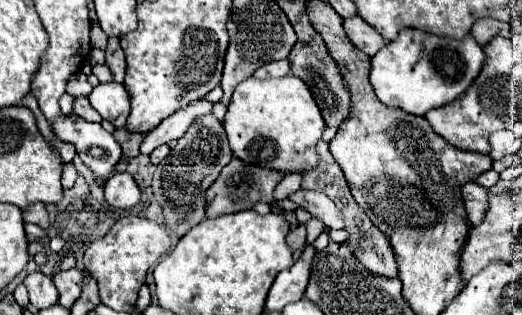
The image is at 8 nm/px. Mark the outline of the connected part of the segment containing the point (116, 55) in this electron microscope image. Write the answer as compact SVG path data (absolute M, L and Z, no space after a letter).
M110 37L108 39L108 49L106 49L106 65L110 67L112 75L114 75L114 81L116 83L122 83L124 81L124 69L126 69L126 63L124 63L124 51L120 47L120 39L118 37Z

